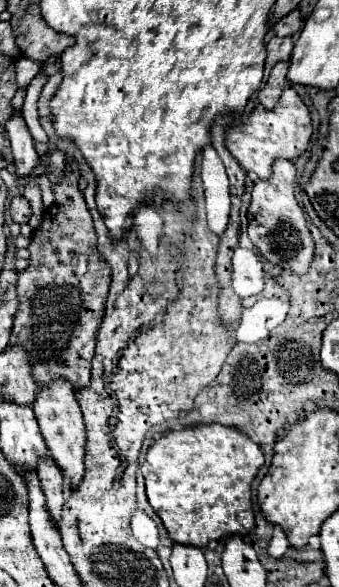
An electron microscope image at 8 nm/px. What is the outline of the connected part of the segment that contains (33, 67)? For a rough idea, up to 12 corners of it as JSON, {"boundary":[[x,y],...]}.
{"boundary":[[20,57],[16,61],[18,87],[28,83],[40,71],[40,65]]}

